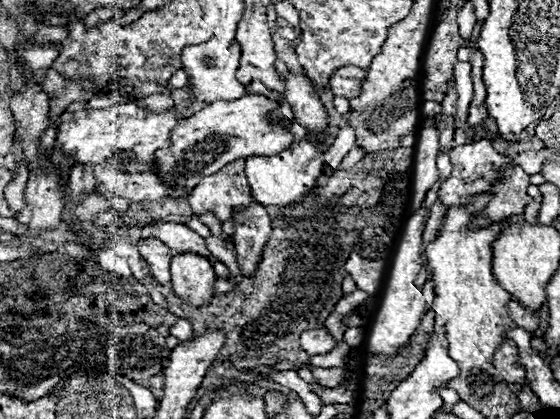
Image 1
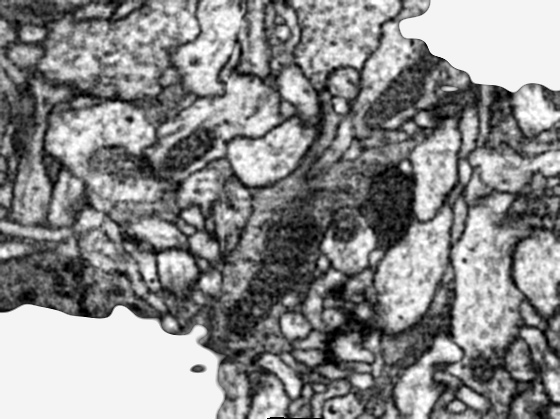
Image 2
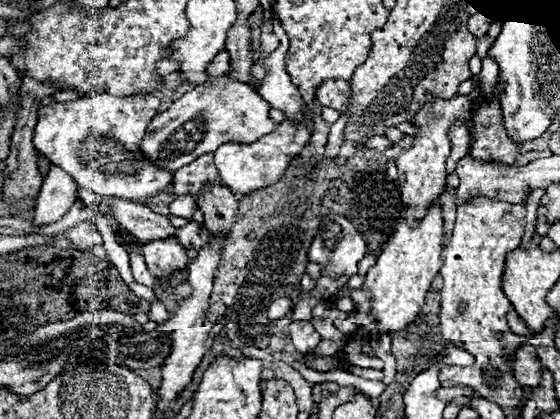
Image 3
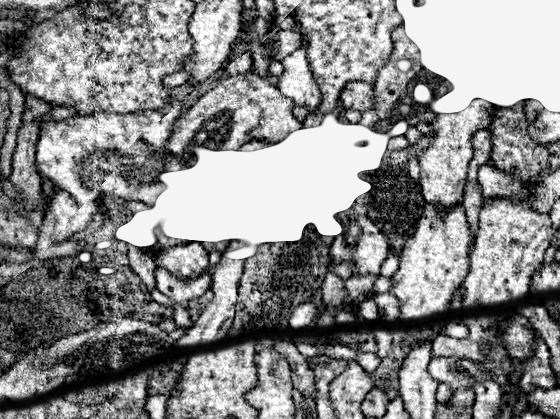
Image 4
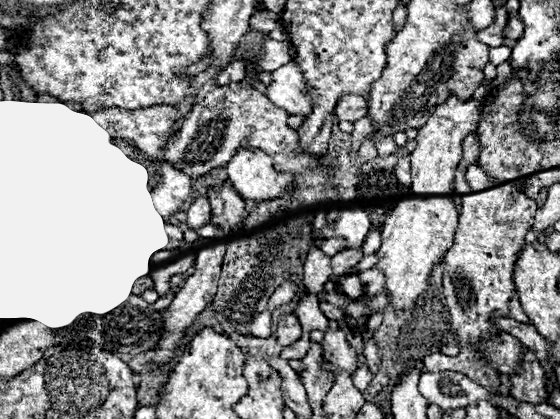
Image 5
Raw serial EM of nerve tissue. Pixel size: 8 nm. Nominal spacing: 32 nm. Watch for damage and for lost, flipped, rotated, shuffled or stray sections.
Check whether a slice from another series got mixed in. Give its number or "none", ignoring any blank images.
none

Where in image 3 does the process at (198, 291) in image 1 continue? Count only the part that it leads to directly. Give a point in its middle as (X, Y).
(167, 258)

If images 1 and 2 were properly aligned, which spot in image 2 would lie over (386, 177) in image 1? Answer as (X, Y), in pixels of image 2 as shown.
(380, 175)

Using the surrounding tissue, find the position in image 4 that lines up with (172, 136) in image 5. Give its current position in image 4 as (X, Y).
(180, 127)

